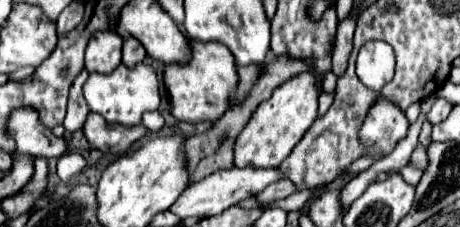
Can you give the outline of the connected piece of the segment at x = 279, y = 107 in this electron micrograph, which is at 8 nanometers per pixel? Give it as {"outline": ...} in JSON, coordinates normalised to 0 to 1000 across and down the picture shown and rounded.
{"outline":[[[659,317],[620,370],[602,379],[585,441],[567,449],[554,493],[546,502],[541,537],[524,573],[524,590],[511,617],[511,731],[533,731],[533,714],[546,714],[559,740],[602,740],[637,661],[637,643],[654,617],[654,599],[667,581],[667,564],[689,520],[689,432],[693,405],[685,388],[680,335],[672,317]]]}

